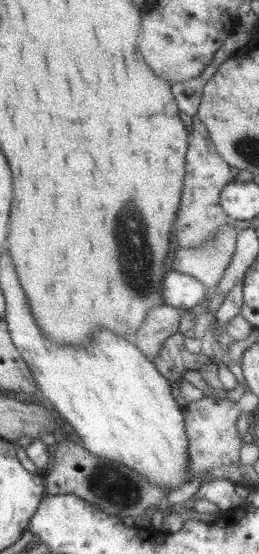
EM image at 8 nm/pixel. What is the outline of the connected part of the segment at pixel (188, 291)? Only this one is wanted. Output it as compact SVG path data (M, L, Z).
M165 272L161 281L163 304L183 311L193 308L203 300L205 287L185 273Z

